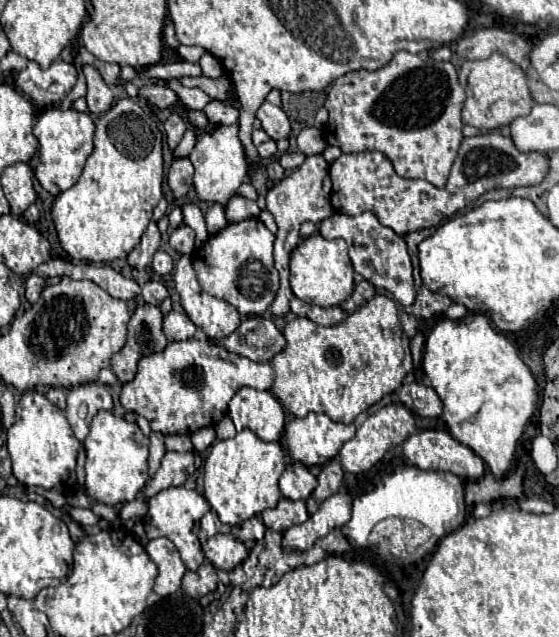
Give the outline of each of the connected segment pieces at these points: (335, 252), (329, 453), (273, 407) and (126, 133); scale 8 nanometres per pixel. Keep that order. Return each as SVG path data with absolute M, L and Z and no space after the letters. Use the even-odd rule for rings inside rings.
M313 234L299 242L291 258L291 290L297 298L317 304L323 308L339 306L353 294L353 264L347 254L347 244L343 238L327 240L321 234Z
M307 414L305 418L295 418L287 424L285 444L289 448L289 454L303 466L323 466L339 454L341 446L347 440L351 440L353 434L355 434L355 424L339 424L325 414Z
M241 388L227 413L235 422L237 432L243 428L253 430L263 442L275 442L281 438L285 428L285 412L271 392L259 392L255 388Z
M123 98L119 100L117 104L113 104L111 110L107 110L103 116L99 116L97 120L97 130L95 130L95 150L93 154L87 158L87 164L83 168L83 174L81 178L77 180L77 184L65 192L61 192L53 206L51 206L51 216L53 216L53 224L55 224L55 230L57 230L57 236L59 236L59 242L61 242L61 248L73 258L73 260L85 260L85 262L113 262L117 258L125 258L141 240L143 232L147 230L147 224L151 222L152 212L157 206L159 201L163 197L162 184L163 184L163 150L162 150L163 135L159 132L153 116L149 116L143 108L143 104L137 100L137 98Z

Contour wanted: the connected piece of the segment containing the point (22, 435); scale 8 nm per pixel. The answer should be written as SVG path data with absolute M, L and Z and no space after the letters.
M29 390L17 404L17 420L7 432L7 450L13 462L13 476L25 486L41 486L47 490L57 490L65 496L77 490L75 480L75 460L79 442L65 418L53 402L41 392Z

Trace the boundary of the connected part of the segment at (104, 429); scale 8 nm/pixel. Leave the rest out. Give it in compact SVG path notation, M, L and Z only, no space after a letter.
M101 410L91 422L91 430L83 446L87 452L87 460L85 460L87 496L107 506L119 506L135 500L149 478L147 472L149 446L139 426L127 422L125 418L115 416L113 412Z

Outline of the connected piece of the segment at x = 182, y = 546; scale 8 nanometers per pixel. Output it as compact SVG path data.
M183 486L181 488L161 490L159 494L155 494L149 500L149 510L147 510L145 518L143 518L145 534L147 534L149 540L159 538L159 536L169 538L177 546L183 564L189 570L197 570L197 566L201 566L201 562L205 560L203 550L201 550L201 542L197 538L197 531L199 530L201 516L207 514L209 510L211 508L209 508L207 500L199 492L195 492L195 490L187 490Z

